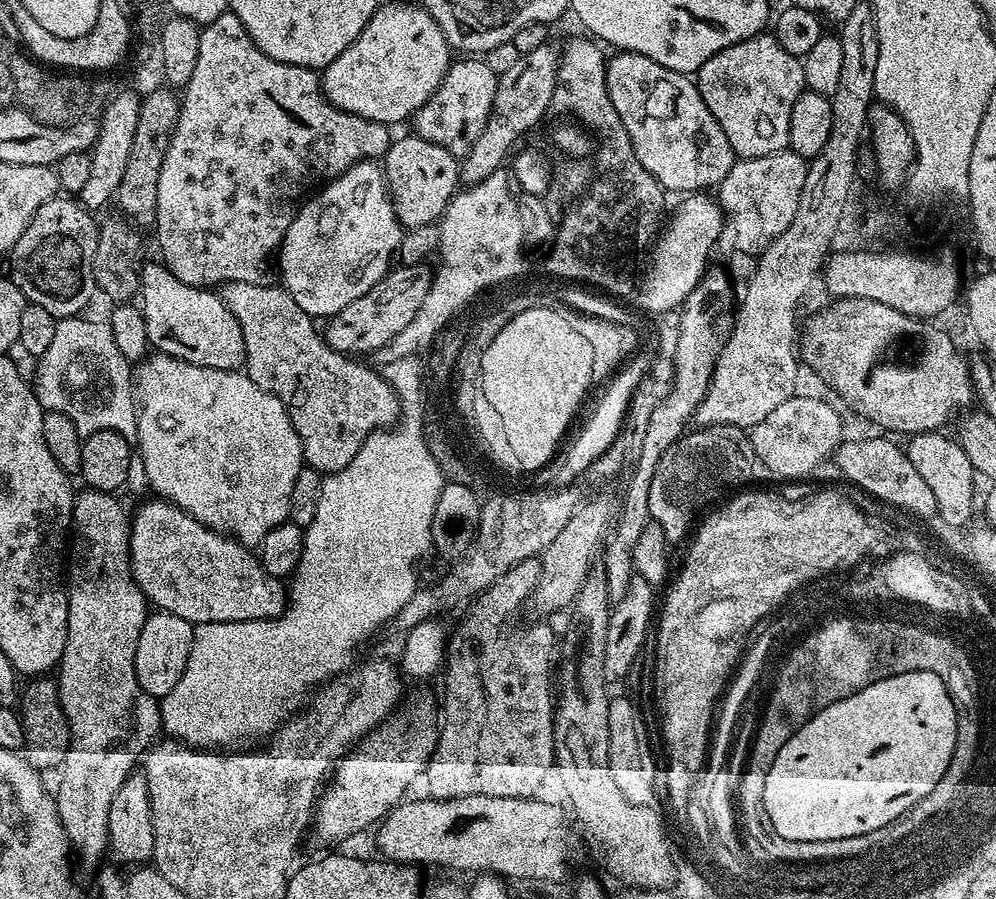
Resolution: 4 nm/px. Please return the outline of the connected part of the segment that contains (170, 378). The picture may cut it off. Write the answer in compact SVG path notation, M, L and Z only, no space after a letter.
M153 351L139 361L134 372L134 395L136 398L136 439L135 447L138 449L138 464L144 467L144 476L153 488L157 497L177 504L186 514L190 514L198 522L215 532L225 533L245 546L258 546L274 530L274 526L285 523L289 519L288 511L291 508L291 491L294 482L299 476L300 469L305 467L302 442L290 422L290 414L286 414L286 406L274 398L274 394L266 394L262 386L258 386L248 377L247 371L214 370L206 366L194 366L185 360L168 356L165 352Z

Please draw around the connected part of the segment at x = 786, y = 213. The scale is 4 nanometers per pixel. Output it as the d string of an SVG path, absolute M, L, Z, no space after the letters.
M791 150L766 154L762 158L737 159L730 174L726 174L718 186L718 203L724 212L719 247L752 258L770 246L770 242L774 242L774 238L794 222L808 165L805 157Z

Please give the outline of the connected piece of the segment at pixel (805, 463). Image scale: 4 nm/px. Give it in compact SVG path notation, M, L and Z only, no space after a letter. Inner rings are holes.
M797 394L777 406L767 418L750 430L752 454L764 463L768 472L784 480L796 480L808 476L824 459L831 457L845 439L844 424L840 416L824 400L816 396Z

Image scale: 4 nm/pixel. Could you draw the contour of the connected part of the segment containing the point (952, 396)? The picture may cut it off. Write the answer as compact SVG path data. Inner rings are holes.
M836 298L825 306L821 312L816 312L808 321L803 321L802 331L798 336L798 356L801 361L808 363L808 368L821 380L824 384L829 384L858 415L864 420L869 420L872 424L877 424L880 429L888 434L896 434L892 432L908 432L907 434L915 434L918 432L934 432L943 429L944 423L957 414L963 413L965 410L971 409L974 404L974 393L972 391L972 369L970 367L969 357L964 357L962 353L956 349L956 344L943 332L940 328L935 328L935 323L925 322L923 319L915 316L907 316L898 310L894 310L890 306L886 306L882 302L870 302L870 298Z

